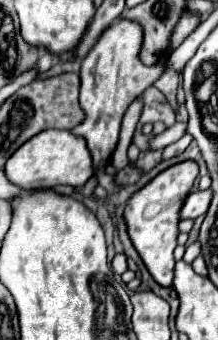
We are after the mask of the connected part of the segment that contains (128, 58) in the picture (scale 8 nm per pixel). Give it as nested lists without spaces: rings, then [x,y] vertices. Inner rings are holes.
[[[117,19],[105,33],[99,37],[95,47],[89,51],[89,55],[81,63],[81,109],[85,111],[85,119],[75,125],[71,131],[75,135],[85,137],[87,147],[93,157],[93,169],[103,169],[113,151],[119,143],[119,131],[121,121],[127,111],[127,107],[139,97],[147,87],[151,87],[163,73],[163,67],[145,67],[139,61],[139,49],[141,49],[141,27],[135,21]]]

